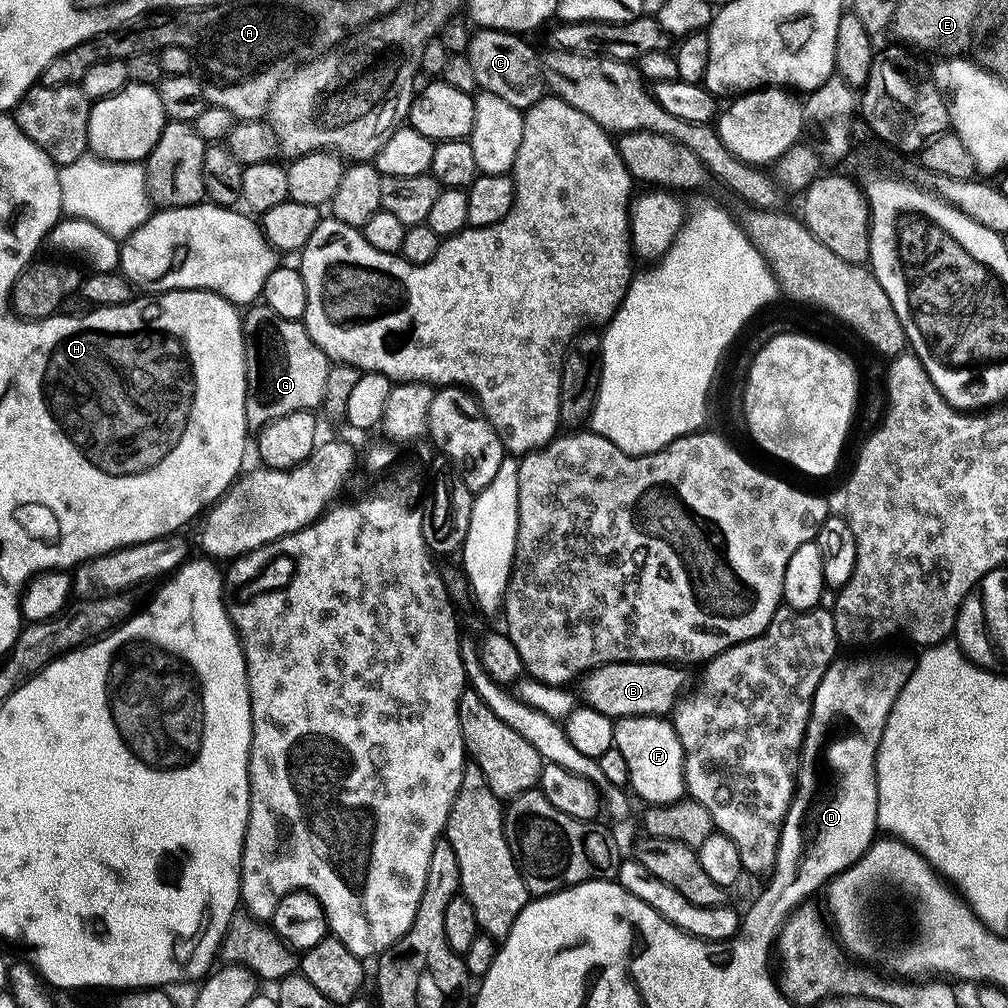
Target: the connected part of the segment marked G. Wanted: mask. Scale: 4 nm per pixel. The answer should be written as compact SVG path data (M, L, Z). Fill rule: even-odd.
M266 306L249 307L243 321L249 429L261 430L272 422L278 422L278 418L286 418L286 414L316 412L323 405L326 378L330 375L332 364L314 338L310 338L303 323L282 318Z

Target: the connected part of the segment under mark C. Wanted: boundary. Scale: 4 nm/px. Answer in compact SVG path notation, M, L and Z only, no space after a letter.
M481 28L475 33L467 56L474 66L481 93L502 98L502 102L510 102L510 106L521 110L533 108L539 100L545 99L549 86L544 77L544 62L530 41L523 35L502 30Z

